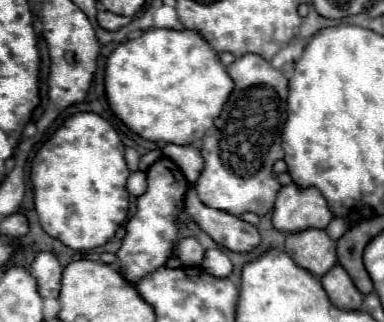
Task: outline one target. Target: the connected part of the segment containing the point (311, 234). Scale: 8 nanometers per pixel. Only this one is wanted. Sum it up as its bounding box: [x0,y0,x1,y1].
[285,229,337,277]

